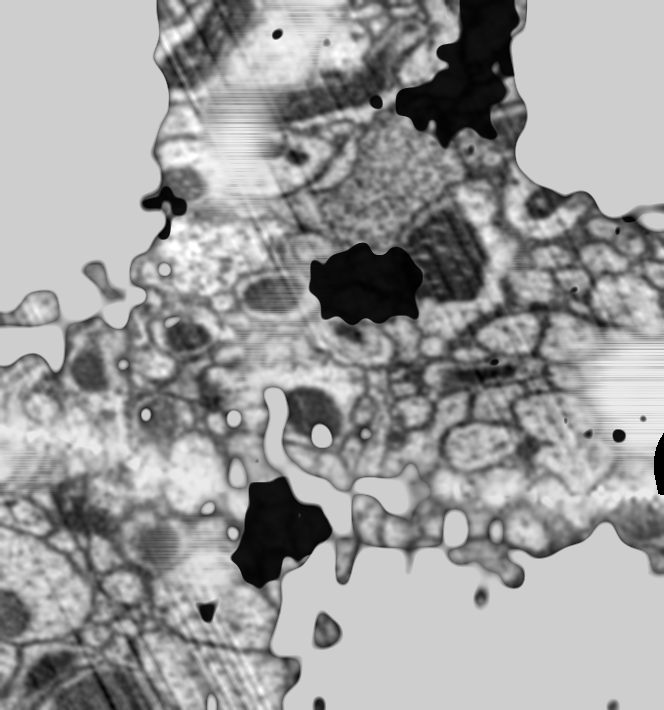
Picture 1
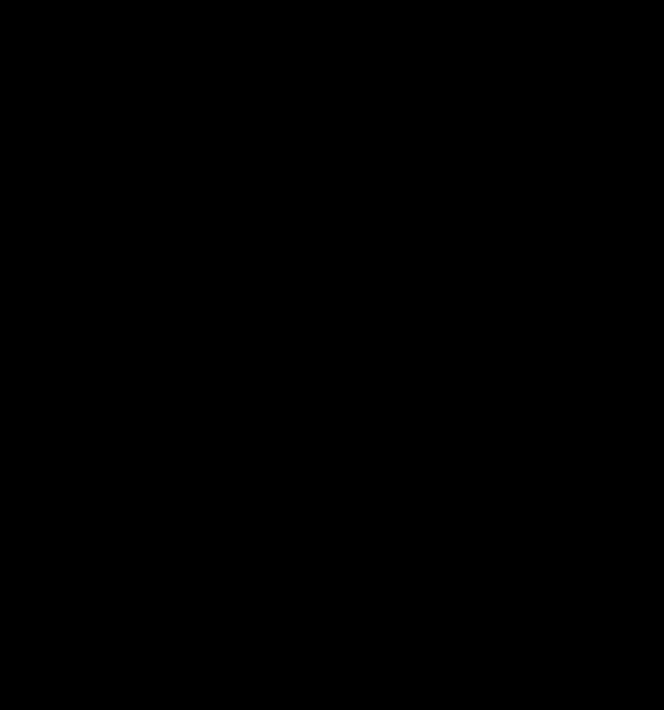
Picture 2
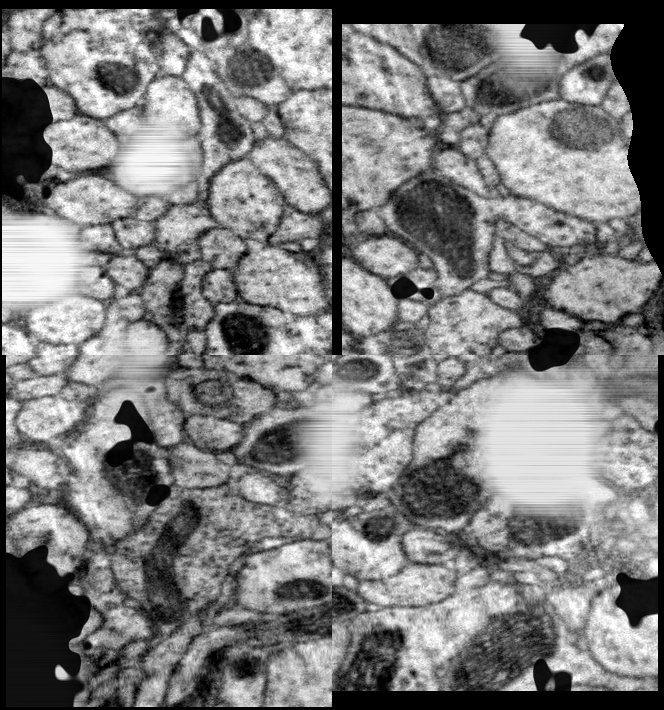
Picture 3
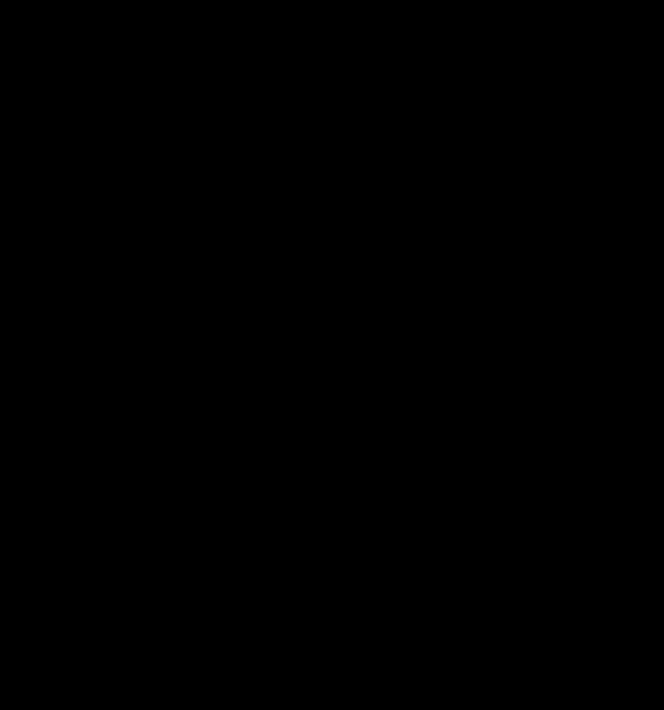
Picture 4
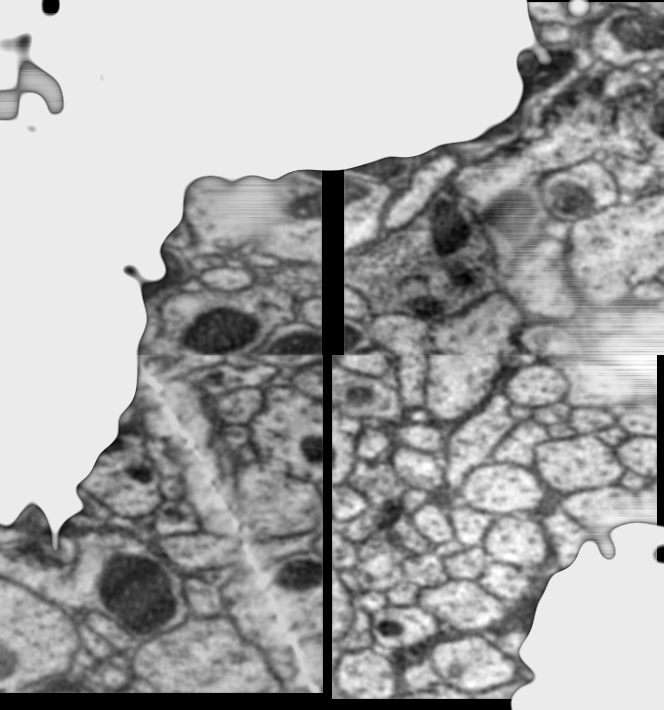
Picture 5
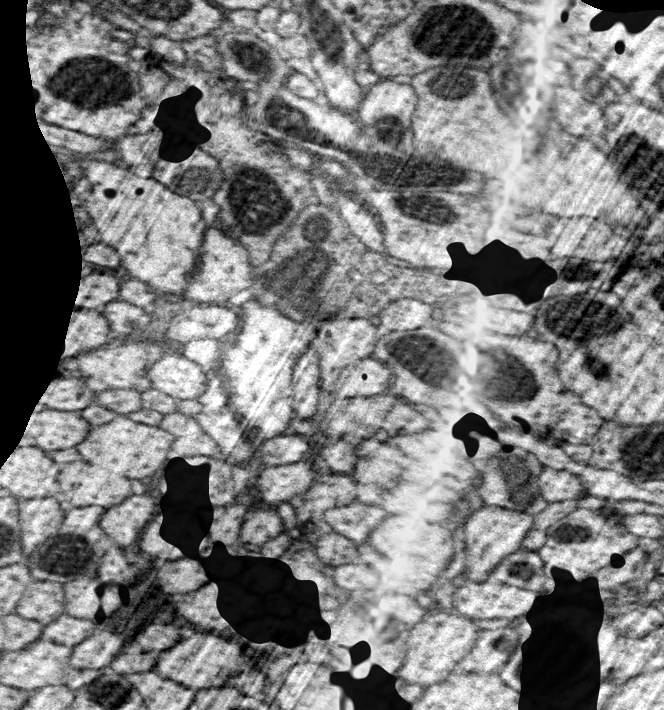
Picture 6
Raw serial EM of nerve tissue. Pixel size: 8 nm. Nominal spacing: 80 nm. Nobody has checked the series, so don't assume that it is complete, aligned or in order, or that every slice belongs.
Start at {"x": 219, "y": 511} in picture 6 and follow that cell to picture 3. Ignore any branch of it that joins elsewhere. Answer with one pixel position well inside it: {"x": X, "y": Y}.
{"x": 91, "y": 280}

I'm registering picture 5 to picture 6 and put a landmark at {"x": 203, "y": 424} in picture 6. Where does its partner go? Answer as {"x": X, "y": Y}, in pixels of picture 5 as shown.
{"x": 509, "y": 428}

